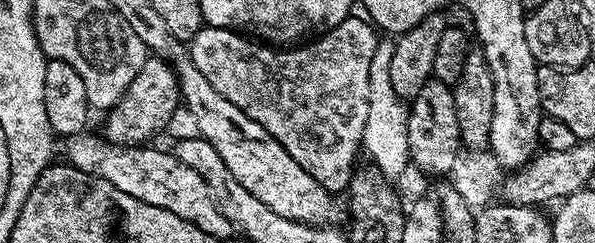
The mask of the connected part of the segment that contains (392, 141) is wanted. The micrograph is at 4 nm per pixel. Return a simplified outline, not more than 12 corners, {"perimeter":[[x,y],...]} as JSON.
{"perimeter":[[380,40],[369,67],[362,148],[384,177],[409,168],[408,106],[393,91],[394,47]]}

